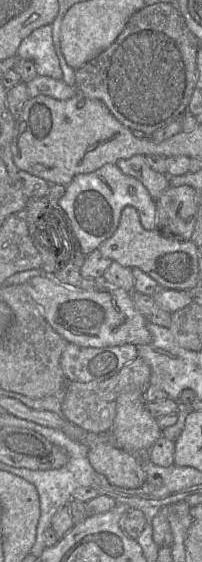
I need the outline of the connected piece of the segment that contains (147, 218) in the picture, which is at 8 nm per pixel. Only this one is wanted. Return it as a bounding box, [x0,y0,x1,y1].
[59,164,157,256]

